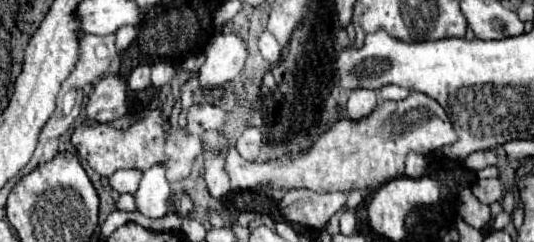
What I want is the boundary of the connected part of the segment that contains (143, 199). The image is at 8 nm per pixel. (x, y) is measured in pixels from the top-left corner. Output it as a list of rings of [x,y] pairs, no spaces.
[[[149,168],[135,192],[137,210],[149,218],[163,218],[169,214],[169,182],[165,180],[165,168]]]

